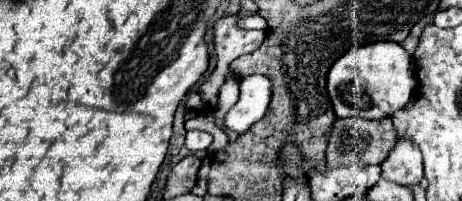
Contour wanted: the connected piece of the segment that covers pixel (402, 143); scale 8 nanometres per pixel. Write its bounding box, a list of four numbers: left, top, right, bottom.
[382,139,424,185]

